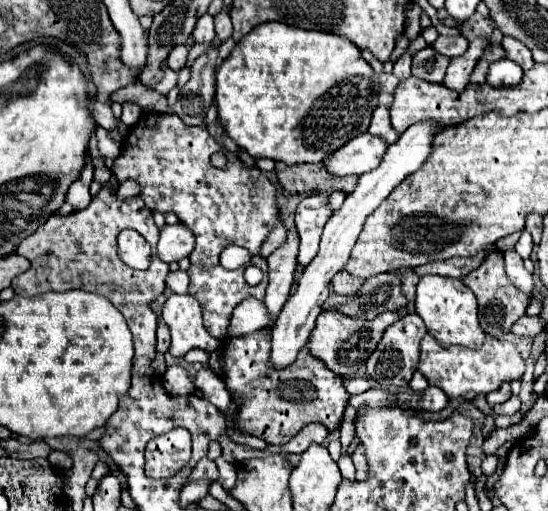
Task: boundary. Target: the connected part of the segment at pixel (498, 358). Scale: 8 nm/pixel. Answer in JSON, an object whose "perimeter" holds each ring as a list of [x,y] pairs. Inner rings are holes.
{"perimeter":[[[426,334],[422,338],[418,370],[426,376],[430,386],[438,386],[440,390],[446,392],[446,396],[450,396],[450,398],[460,396],[460,398],[472,400],[478,394],[488,394],[488,392],[500,388],[500,384],[504,380],[512,382],[512,380],[520,378],[526,370],[526,364],[514,344],[500,342],[492,336],[486,336],[486,342],[480,348],[470,350],[470,348],[462,348],[462,346],[442,348],[430,334]]]}

